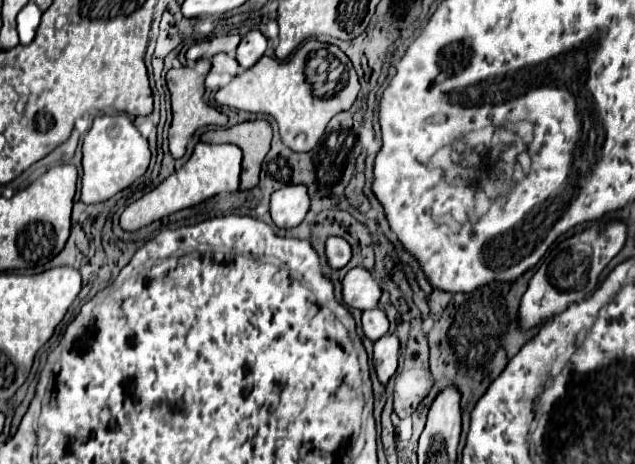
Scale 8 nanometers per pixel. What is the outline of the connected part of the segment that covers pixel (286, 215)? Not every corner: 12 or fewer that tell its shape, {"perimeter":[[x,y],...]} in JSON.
{"perimeter":[[304,185],[272,193],[270,215],[280,229],[300,225],[310,209]]}

